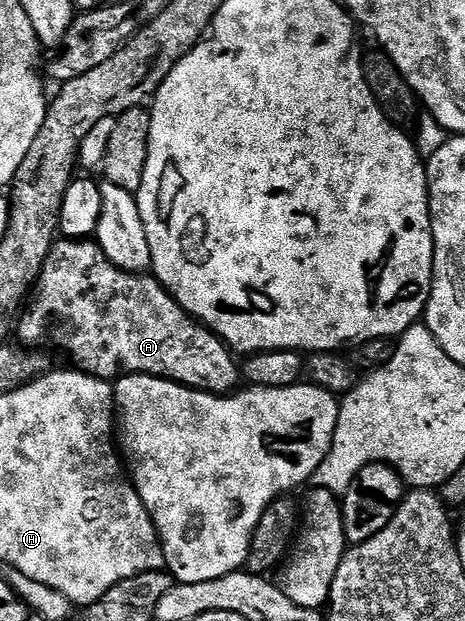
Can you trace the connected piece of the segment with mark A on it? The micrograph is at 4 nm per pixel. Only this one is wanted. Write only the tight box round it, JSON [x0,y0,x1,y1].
[20,239,242,395]

